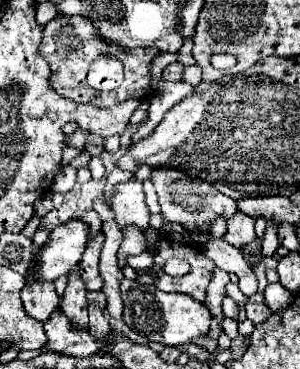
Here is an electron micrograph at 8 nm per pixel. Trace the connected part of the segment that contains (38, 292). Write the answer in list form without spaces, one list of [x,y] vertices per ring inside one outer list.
[[[31,279],[31,283],[27,283],[27,287],[23,287],[21,301],[23,301],[25,313],[41,323],[45,323],[53,315],[53,311],[59,307],[59,297],[55,293],[55,285],[39,283],[35,279]]]

